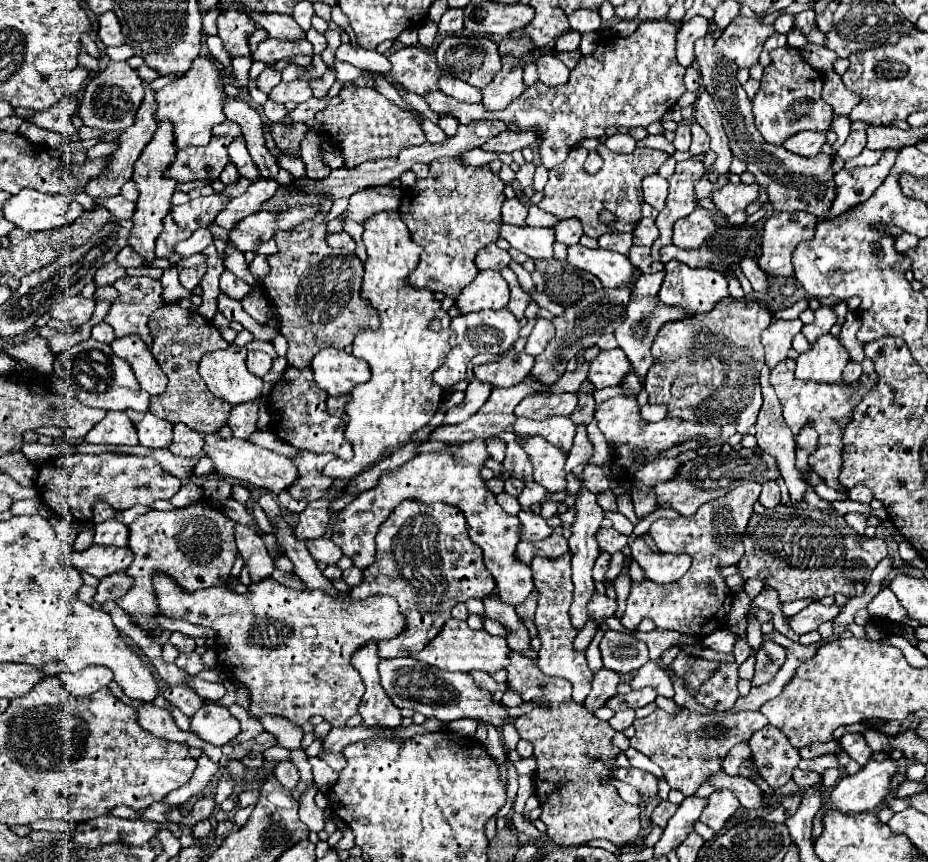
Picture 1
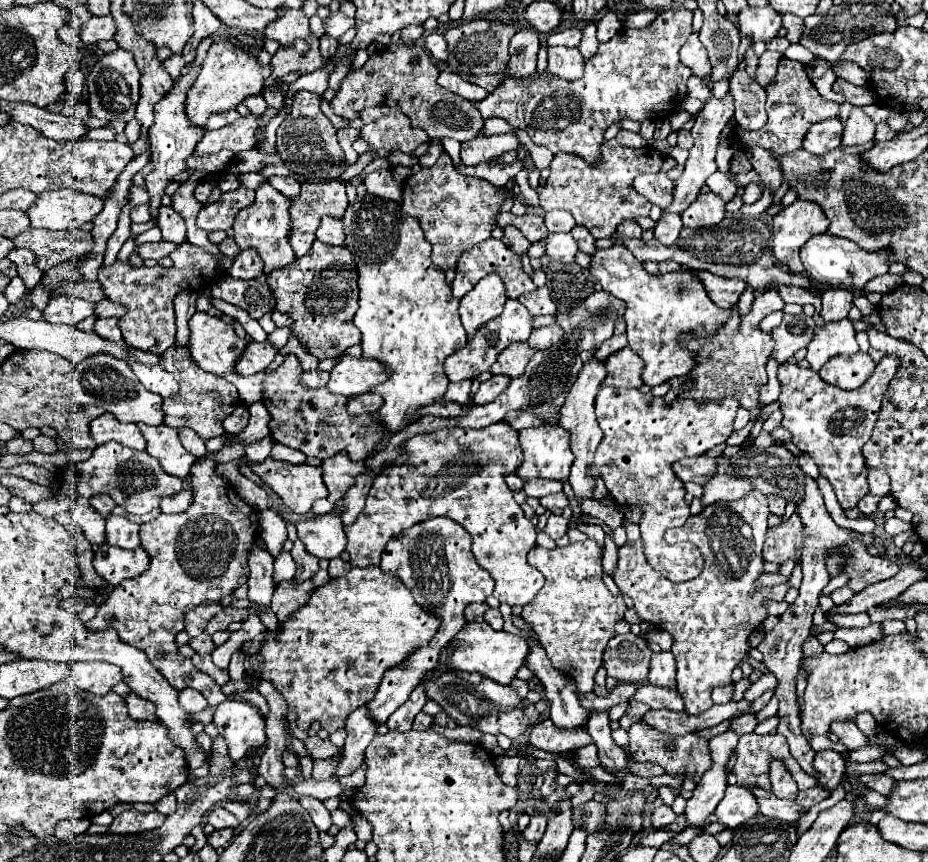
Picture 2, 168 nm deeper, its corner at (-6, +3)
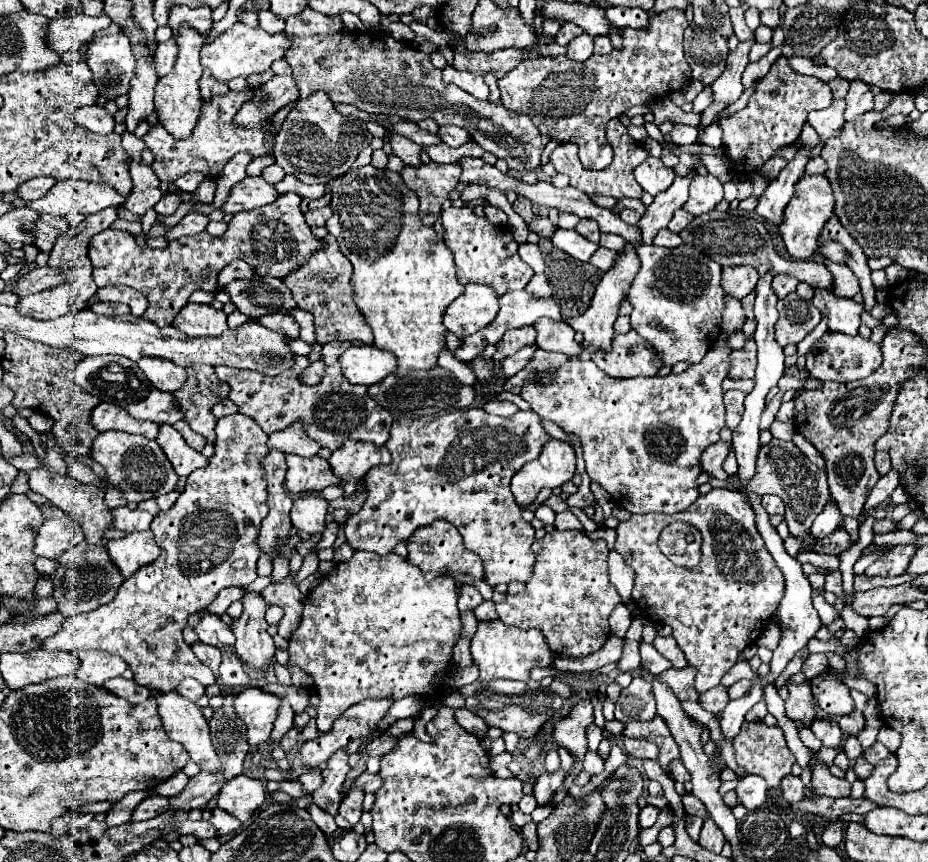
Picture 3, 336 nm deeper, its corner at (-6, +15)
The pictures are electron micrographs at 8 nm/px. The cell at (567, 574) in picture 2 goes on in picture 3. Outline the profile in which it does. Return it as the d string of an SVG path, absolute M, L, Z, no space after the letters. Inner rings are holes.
M566 530L552 532L532 544L532 552L536 556L534 576L526 584L526 590L516 596L508 596L508 600L496 604L498 618L504 624L516 628L542 628L542 634L550 646L550 650L558 656L585 657L602 648L604 640L610 636L608 618L610 612L622 602L618 590L608 580L608 546L606 540L592 540L584 532Z

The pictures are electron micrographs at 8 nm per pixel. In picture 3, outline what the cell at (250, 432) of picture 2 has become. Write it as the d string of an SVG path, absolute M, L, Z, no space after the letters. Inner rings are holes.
M236 412L220 418L214 456L208 458L208 466L192 472L176 504L166 512L158 512L150 524L162 548L160 556L124 580L110 604L68 618L42 648L118 654L128 662L134 680L150 688L172 690L188 676L204 686L214 684L212 670L200 664L182 640L182 630L188 618L208 608L222 588L246 588L258 576L258 532L268 512L264 472L260 468L260 460L268 454L266 440L268 436L250 416Z

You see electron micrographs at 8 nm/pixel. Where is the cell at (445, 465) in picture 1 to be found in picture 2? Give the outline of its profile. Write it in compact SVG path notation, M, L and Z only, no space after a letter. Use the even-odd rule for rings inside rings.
M496 422L486 428L440 428L430 434L414 436L406 440L404 452L408 459L402 464L393 464L388 470L376 476L372 488L366 496L366 506L360 512L356 524L346 526L346 550L350 554L350 564L358 568L378 566L388 540L398 538L412 524L424 522L428 518L446 516L458 522L472 536L472 554L480 568L490 572L494 578L494 596L510 606L526 606L544 586L544 576L526 562L526 554L536 544L534 524L524 516L522 508L516 504L512 490L506 486L506 476L516 474L516 468L524 462L524 454L518 442L518 430L506 422Z

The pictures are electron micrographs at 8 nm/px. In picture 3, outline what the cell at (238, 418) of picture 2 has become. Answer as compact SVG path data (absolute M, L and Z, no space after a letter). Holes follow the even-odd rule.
M220 400L220 404L216 404L214 408L212 408L212 414L216 416L216 418L222 418L222 416L230 416L230 414L234 414L234 412L238 412L238 408L236 408L236 404L232 402L232 400Z

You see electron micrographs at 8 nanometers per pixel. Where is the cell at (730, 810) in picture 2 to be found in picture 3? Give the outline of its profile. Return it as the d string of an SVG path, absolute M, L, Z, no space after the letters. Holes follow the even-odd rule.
M744 776L738 780L738 786L734 792L736 792L738 800L742 802L742 806L746 806L746 810L754 812L766 802L768 786L764 784L764 778L760 778L760 776Z

